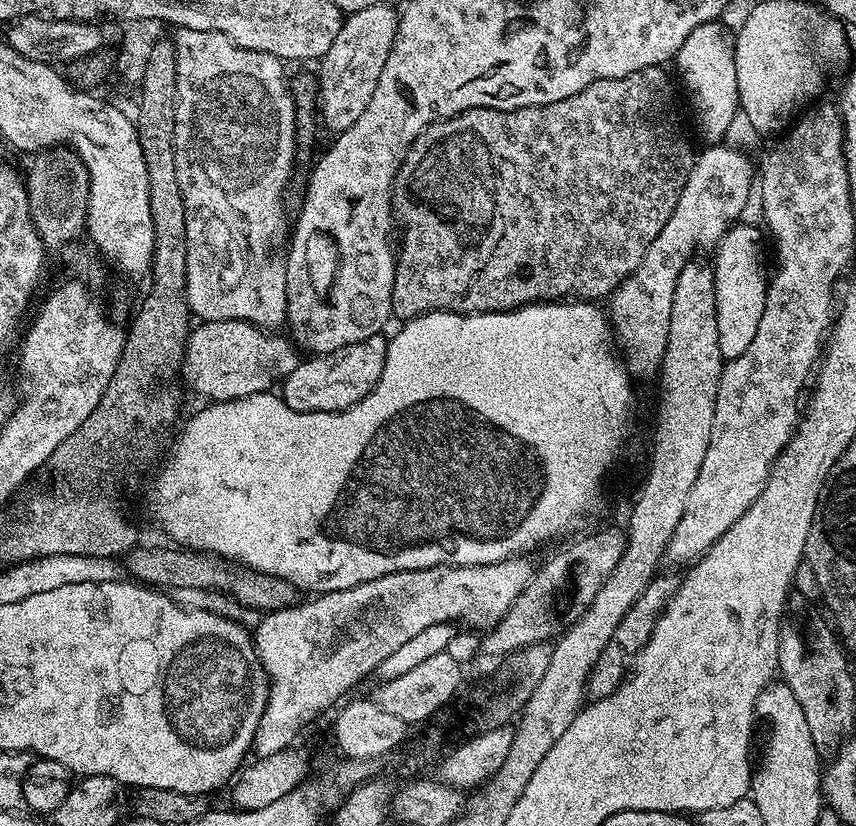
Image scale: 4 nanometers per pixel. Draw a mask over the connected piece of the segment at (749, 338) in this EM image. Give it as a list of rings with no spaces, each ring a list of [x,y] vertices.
[[[737,222],[729,228],[722,241],[724,248],[724,265],[716,272],[716,317],[718,318],[718,334],[720,335],[720,352],[725,361],[738,358],[750,342],[754,342],[754,334],[758,334],[758,322],[762,322],[762,310],[766,306],[769,277],[764,276],[764,268],[760,265],[760,244],[756,239],[760,232],[752,224]]]

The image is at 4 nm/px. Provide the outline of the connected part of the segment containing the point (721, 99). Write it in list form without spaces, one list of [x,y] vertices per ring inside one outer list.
[[[703,22],[682,42],[676,51],[674,65],[680,71],[680,80],[684,83],[684,92],[696,111],[696,124],[708,142],[720,142],[730,127],[740,107],[738,78],[735,72],[735,54],[733,41],[728,40],[720,22]]]

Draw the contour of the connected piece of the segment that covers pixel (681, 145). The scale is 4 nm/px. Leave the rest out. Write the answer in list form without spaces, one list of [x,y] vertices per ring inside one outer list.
[[[663,67],[634,70],[626,78],[610,78],[562,98],[562,102],[550,102],[542,106],[519,108],[503,112],[493,108],[468,108],[455,116],[437,119],[420,132],[408,147],[392,182],[391,211],[395,223],[400,226],[404,241],[398,244],[396,273],[393,276],[391,315],[407,322],[415,316],[426,316],[429,312],[511,312],[526,304],[537,302],[560,302],[565,298],[588,298],[591,292],[609,291],[627,278],[642,262],[650,242],[658,238],[662,226],[672,217],[674,206],[684,189],[688,171],[694,163],[692,144],[684,137],[680,125],[680,112],[676,109],[676,92],[672,80]]]

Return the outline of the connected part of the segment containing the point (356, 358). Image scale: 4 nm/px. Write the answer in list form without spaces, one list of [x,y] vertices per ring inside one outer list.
[[[379,334],[340,349],[309,355],[301,359],[291,374],[283,377],[282,399],[295,412],[342,412],[374,390],[378,378],[382,378],[387,349],[388,340]]]

